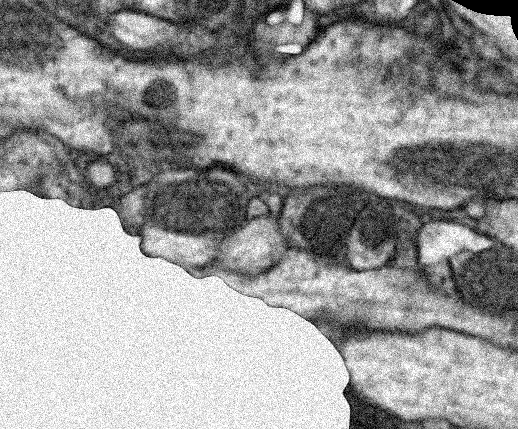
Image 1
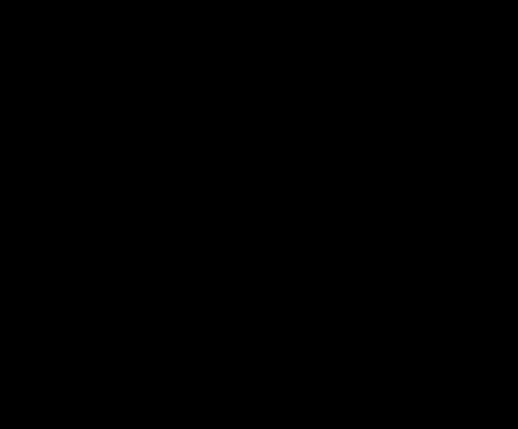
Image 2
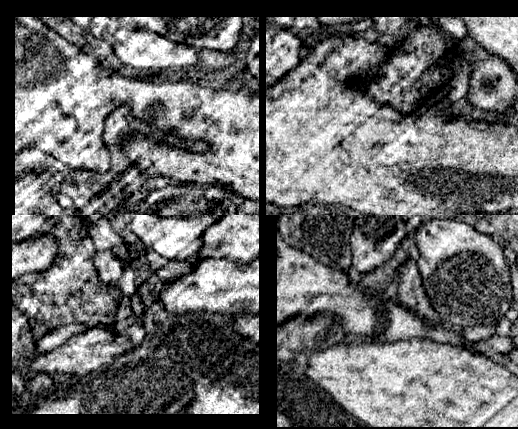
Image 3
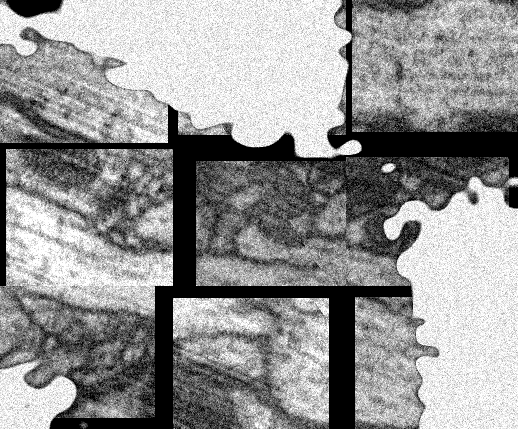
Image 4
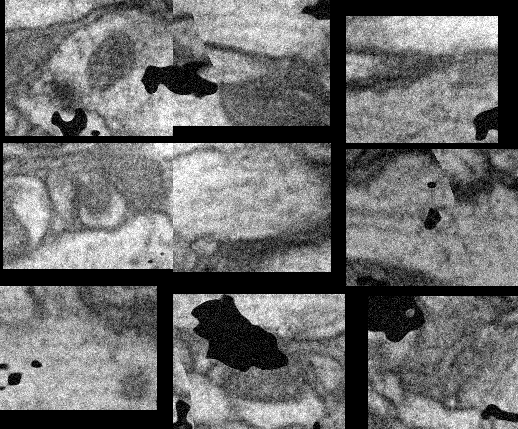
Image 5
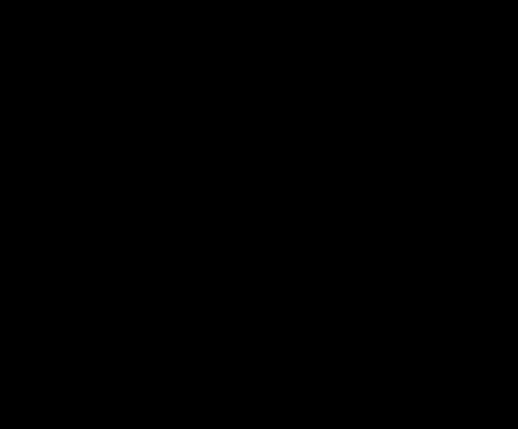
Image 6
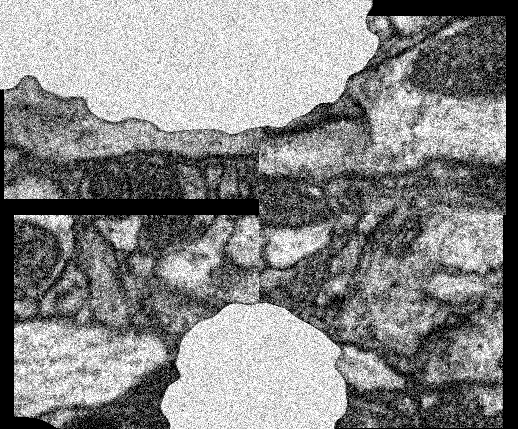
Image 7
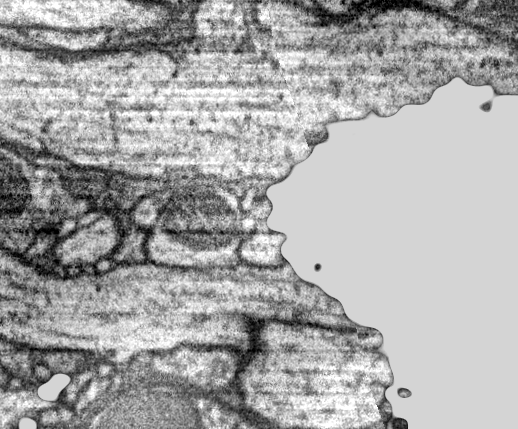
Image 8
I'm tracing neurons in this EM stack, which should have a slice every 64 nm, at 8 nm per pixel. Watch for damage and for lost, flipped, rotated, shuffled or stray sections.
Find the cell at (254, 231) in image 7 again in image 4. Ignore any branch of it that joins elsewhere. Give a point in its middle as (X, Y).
(343, 212)

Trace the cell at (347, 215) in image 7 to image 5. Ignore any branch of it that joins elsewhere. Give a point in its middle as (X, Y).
(329, 375)

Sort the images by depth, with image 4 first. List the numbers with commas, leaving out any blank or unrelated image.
4, 8, 5, 1, 3, 7

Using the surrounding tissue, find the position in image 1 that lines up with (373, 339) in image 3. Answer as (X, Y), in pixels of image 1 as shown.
(403, 331)

